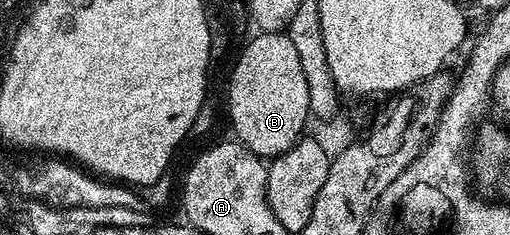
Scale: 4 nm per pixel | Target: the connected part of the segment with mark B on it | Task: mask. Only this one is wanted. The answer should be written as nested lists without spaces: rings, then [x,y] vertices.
[[[255,33],[244,45],[243,52],[231,71],[231,80],[227,83],[227,111],[231,114],[234,138],[260,157],[274,157],[285,153],[304,134],[303,126],[309,122],[311,114],[309,88],[297,50],[285,33]]]

